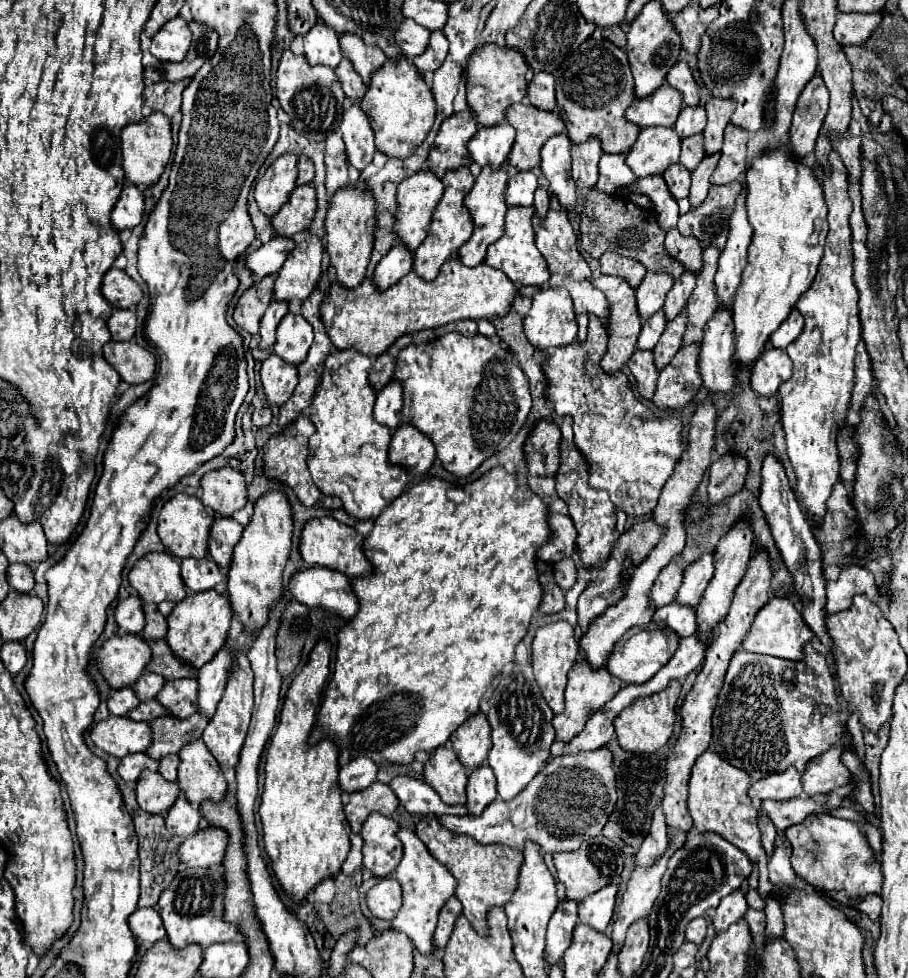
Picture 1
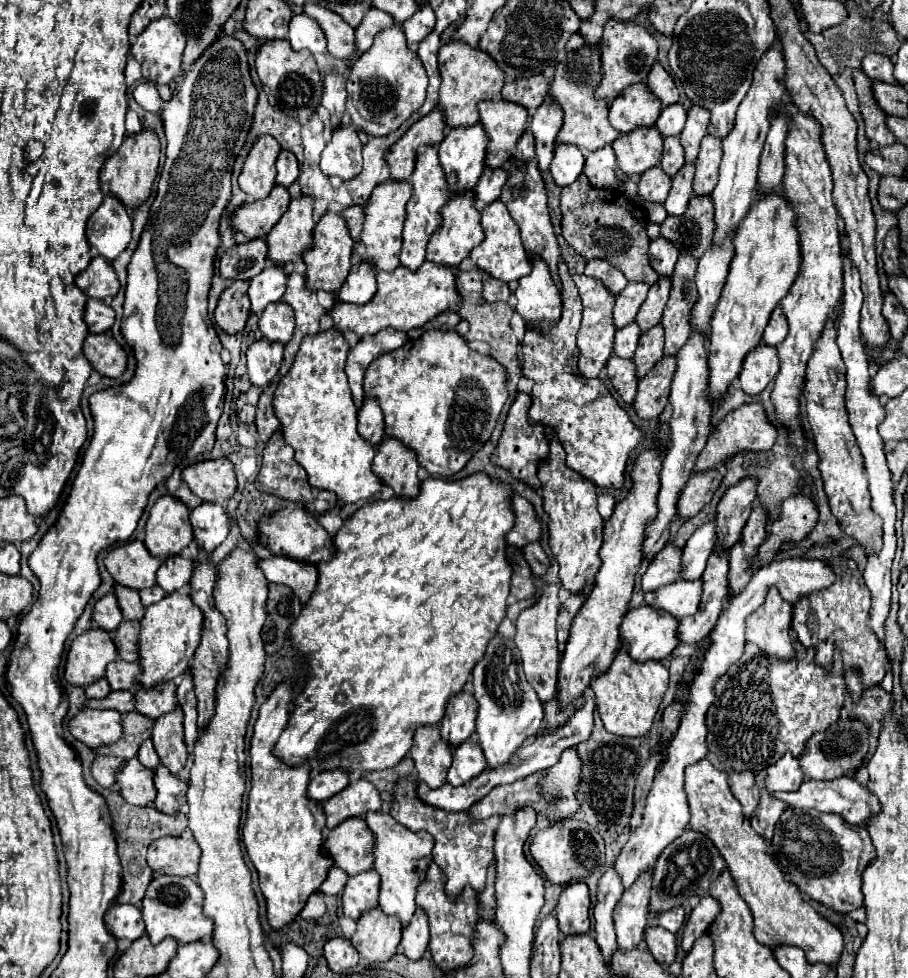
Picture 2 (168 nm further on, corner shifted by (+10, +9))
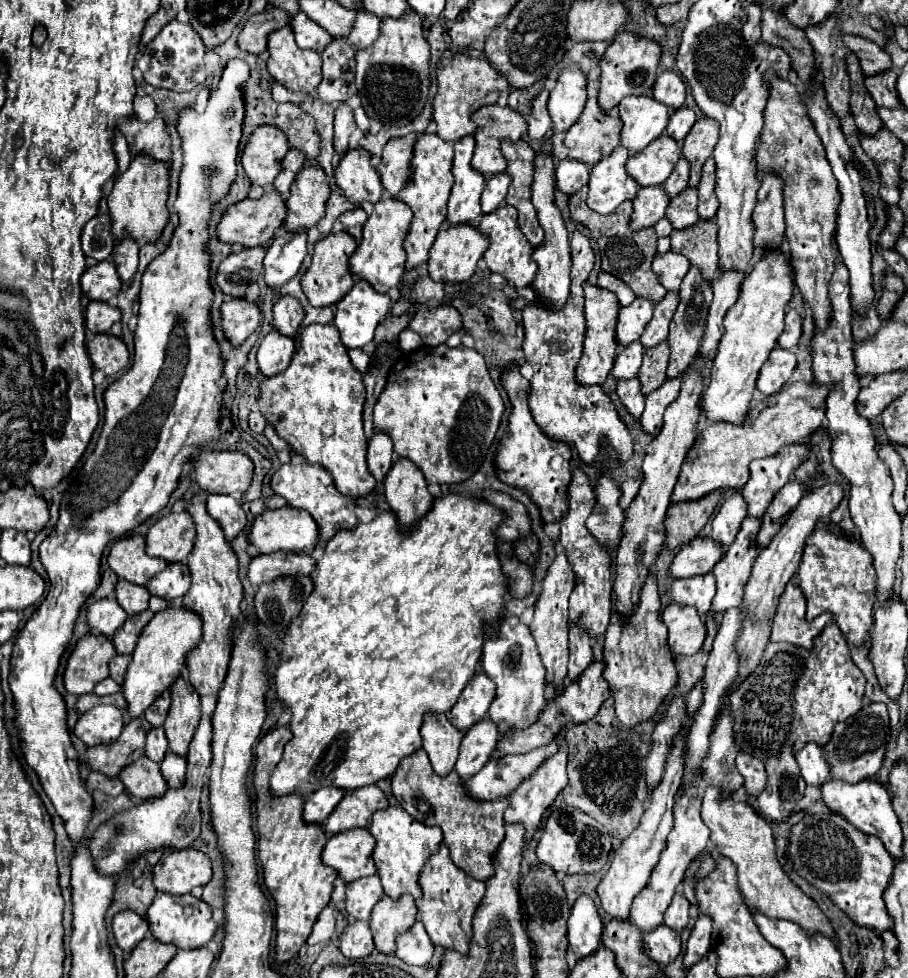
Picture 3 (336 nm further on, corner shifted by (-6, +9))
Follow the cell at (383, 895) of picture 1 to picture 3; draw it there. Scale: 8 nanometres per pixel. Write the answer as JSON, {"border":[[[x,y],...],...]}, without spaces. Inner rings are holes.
{"border":[[[368,876],[346,884],[346,912],[356,920],[370,920],[370,912],[384,894],[380,878]]]}

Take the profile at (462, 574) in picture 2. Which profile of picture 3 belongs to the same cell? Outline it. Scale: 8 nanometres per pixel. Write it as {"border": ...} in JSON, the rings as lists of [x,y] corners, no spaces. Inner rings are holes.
{"border":[[[448,494],[440,500],[434,500],[432,510],[422,516],[408,532],[400,534],[394,512],[382,512],[368,524],[358,524],[356,530],[344,530],[338,532],[324,548],[322,556],[316,560],[316,572],[312,572],[314,590],[304,602],[304,610],[298,618],[294,618],[288,624],[286,636],[282,638],[284,648],[280,652],[280,664],[274,672],[274,686],[276,686],[276,698],[284,704],[284,708],[292,714],[290,718],[290,732],[292,738],[284,748],[284,756],[278,762],[278,766],[270,774],[270,794],[276,798],[300,794],[302,798],[308,798],[312,792],[334,786],[340,790],[356,790],[368,784],[376,784],[378,780],[388,778],[394,774],[396,766],[402,758],[408,754],[414,754],[420,748],[420,726],[422,716],[426,712],[448,712],[460,692],[464,690],[466,682],[474,676],[476,666],[480,664],[482,656],[482,644],[484,644],[484,622],[496,622],[502,616],[504,608],[504,596],[508,592],[506,578],[502,576],[498,556],[496,556],[496,526],[504,520],[504,514],[490,506],[482,504],[474,496],[460,496],[460,494]]]}

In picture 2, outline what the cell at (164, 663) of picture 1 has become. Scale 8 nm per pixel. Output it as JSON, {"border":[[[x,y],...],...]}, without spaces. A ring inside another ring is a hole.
{"border":[[[122,622],[114,634],[114,642],[118,648],[118,654],[122,660],[128,662],[140,662],[138,654],[138,636],[140,636],[140,624],[136,622]]]}

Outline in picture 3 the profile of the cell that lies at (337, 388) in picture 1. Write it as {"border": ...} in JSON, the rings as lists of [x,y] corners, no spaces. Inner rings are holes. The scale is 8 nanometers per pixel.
{"border":[[[308,324],[300,332],[300,346],[296,348],[290,366],[272,376],[266,378],[260,386],[258,394],[258,410],[266,418],[268,424],[274,424],[276,434],[290,444],[296,454],[304,456],[310,464],[318,462],[322,464],[336,482],[336,488],[346,496],[366,496],[374,490],[376,480],[368,472],[366,466],[366,448],[368,442],[364,438],[362,430],[362,406],[366,400],[362,374],[352,366],[348,358],[348,350],[340,342],[338,330],[334,324]]]}

